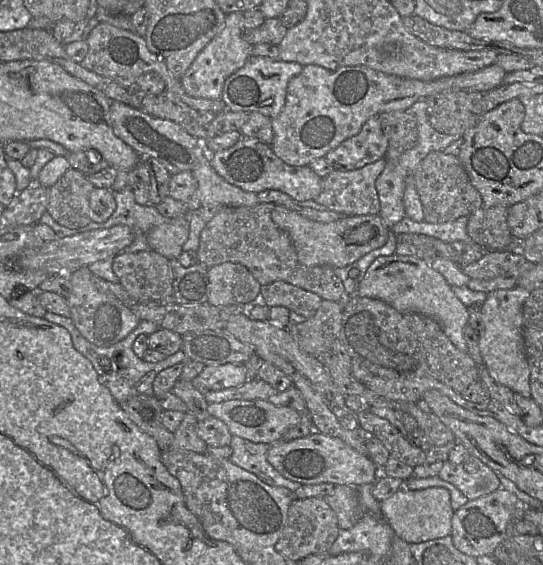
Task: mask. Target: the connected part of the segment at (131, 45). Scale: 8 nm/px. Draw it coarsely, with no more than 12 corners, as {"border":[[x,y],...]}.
{"border":[[100,23],[80,64],[126,89],[155,72],[185,104],[219,114],[221,99],[187,95],[145,38]]}

